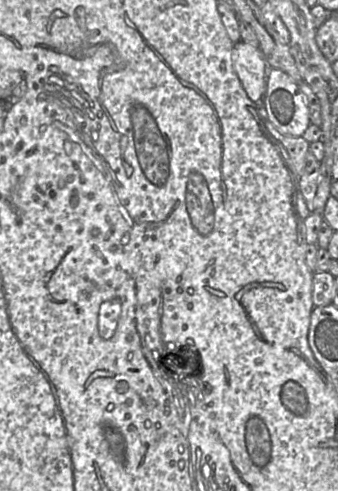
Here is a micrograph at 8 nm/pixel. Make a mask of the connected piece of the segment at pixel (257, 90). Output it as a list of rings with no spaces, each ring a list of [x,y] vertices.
[[[234,43],[232,61],[235,72],[248,97],[261,100],[267,87],[267,75],[272,69],[257,45]]]

